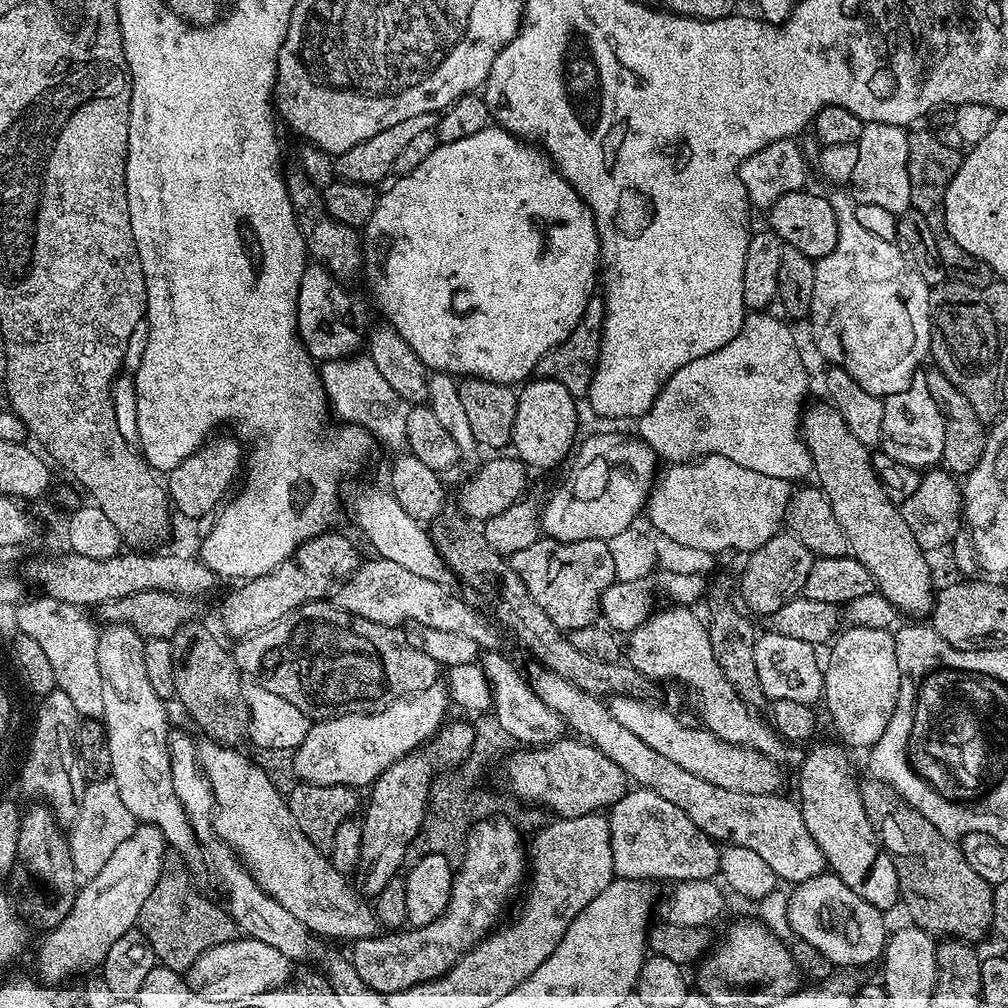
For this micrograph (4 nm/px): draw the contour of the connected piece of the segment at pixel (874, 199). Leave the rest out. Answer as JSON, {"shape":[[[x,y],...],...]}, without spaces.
{"shape":[[[865,123],[858,146],[858,162],[850,181],[851,191],[861,204],[882,206],[894,213],[912,208],[910,170],[908,169],[909,133],[898,124]]]}

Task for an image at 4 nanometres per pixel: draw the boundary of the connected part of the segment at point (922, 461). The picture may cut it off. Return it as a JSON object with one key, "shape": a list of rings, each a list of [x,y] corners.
{"shape":[[[913,383],[911,388],[883,397],[883,401],[882,451],[898,462],[906,462],[911,468],[928,470],[939,465],[944,458],[944,415],[938,406],[934,406],[927,383]]]}

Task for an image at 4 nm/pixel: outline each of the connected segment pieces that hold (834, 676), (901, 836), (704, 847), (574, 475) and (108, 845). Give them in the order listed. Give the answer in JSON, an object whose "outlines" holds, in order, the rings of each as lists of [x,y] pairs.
{"outlines":[[[[848,626],[831,641],[831,648],[832,653],[829,654],[828,660],[826,656],[826,667],[824,668],[823,703],[828,703],[832,724],[836,727],[837,734],[841,736],[839,739],[849,749],[850,747],[871,749],[872,745],[878,742],[878,738],[882,738],[894,714],[900,693],[900,667],[896,657],[895,635],[889,630],[870,630]]],[[[868,778],[860,784],[862,802],[868,807],[873,821],[878,822],[878,835],[894,862],[894,870],[898,870],[898,886],[900,900],[908,907],[912,915],[911,923],[923,928],[933,938],[955,938],[965,942],[977,942],[992,928],[994,914],[993,885],[988,884],[982,874],[970,866],[961,845],[956,840],[947,840],[940,833],[941,829],[927,820],[917,808],[901,800],[891,788],[881,786],[877,781]]],[[[633,787],[620,801],[612,805],[607,813],[610,826],[610,854],[612,855],[612,870],[619,879],[639,880],[712,880],[720,870],[720,848],[709,838],[674,802],[666,802],[662,794],[649,788]]],[[[596,432],[579,441],[568,477],[540,508],[540,530],[545,537],[560,543],[582,542],[583,539],[607,541],[633,527],[636,515],[645,511],[658,479],[658,455],[643,440],[632,436]]],[[[110,778],[91,781],[83,792],[82,805],[79,807],[78,818],[73,821],[69,831],[71,857],[79,877],[88,879],[98,874],[107,859],[114,854],[115,847],[124,842],[133,833],[137,821],[130,810],[123,805],[118,786]]]]}

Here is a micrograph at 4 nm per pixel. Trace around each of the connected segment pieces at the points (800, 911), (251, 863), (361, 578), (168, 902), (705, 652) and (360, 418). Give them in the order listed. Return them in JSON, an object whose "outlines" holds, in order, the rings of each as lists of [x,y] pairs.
{"outlines":[[[[831,872],[797,885],[789,895],[787,913],[793,935],[817,947],[835,967],[860,966],[883,955],[888,937],[883,911],[858,897]]],[[[215,742],[197,743],[196,753],[200,759],[200,769],[210,782],[210,790],[214,794],[216,810],[212,813],[212,831],[219,843],[228,845],[240,857],[248,872],[262,886],[270,898],[274,898],[298,922],[305,924],[317,937],[329,936],[332,940],[348,940],[355,942],[377,935],[378,921],[376,909],[355,887],[348,885],[349,877],[345,873],[334,870],[331,859],[315,842],[302,831],[300,824],[294,822],[294,814],[290,814],[288,801],[283,791],[276,789],[276,784],[248,756],[236,752],[235,747]]],[[[365,559],[360,567],[335,589],[336,607],[370,622],[384,624],[387,628],[420,624],[421,629],[446,630],[450,634],[474,638],[477,647],[482,650],[496,650],[501,647],[499,632],[462,597],[455,596],[451,587],[434,582],[430,578],[421,578],[411,570],[398,566],[398,562],[371,559]]],[[[171,850],[164,853],[162,874],[140,911],[139,931],[150,942],[157,961],[175,972],[187,973],[193,962],[216,944],[237,939],[238,929],[223,907],[207,900],[196,889],[184,857]]],[[[669,605],[668,609],[659,612],[655,611],[652,615],[639,624],[630,633],[632,649],[627,649],[626,660],[631,664],[633,670],[638,673],[646,674],[649,681],[652,680],[678,680],[686,684],[692,691],[700,694],[700,716],[701,723],[711,730],[716,736],[728,741],[731,744],[749,747],[755,752],[759,752],[766,758],[773,758],[778,755],[784,746],[783,741],[769,723],[760,722],[750,714],[751,709],[741,697],[730,686],[729,680],[722,674],[721,667],[718,666],[717,659],[714,658],[713,644],[710,642],[709,632],[705,621],[700,619],[692,612],[691,607],[685,605]]],[[[353,354],[342,360],[326,360],[319,365],[318,371],[331,411],[337,412],[341,421],[367,428],[379,443],[381,440],[392,448],[403,449],[407,445],[406,418],[410,405],[390,387],[382,374],[378,374],[369,356]]]]}

